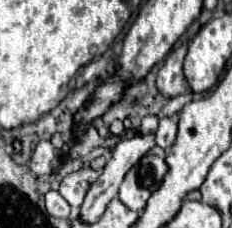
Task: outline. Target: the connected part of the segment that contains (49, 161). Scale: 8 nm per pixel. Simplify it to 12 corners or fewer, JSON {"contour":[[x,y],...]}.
{"contour":[[41,141],[31,155],[29,169],[37,177],[51,175],[57,151]]}

